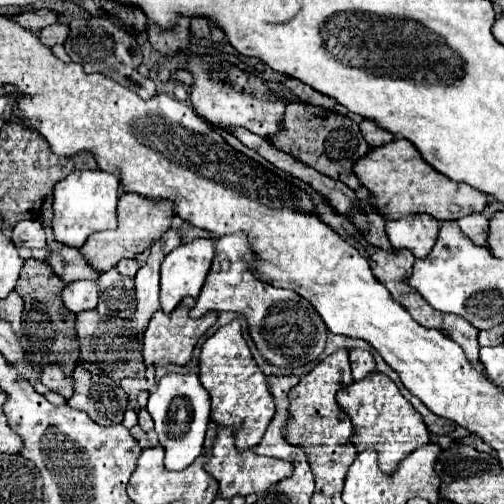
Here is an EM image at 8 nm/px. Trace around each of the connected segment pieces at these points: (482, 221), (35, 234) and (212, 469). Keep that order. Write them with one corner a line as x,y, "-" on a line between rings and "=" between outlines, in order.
470,214
458,220
462,232
476,244
476,246
486,246
488,238
488,218
484,214
=
22,220
14,228
12,242
16,246
26,246
26,248
46,248
46,234
42,224
38,220
=
210,426
206,432
204,440
204,454
208,454
208,460
204,462
206,472
218,482
222,498
234,498
234,496
248,496
248,494
258,494
268,490
272,484
292,476
292,464
268,456
258,456
252,450
238,452
232,436
232,428
222,428
222,426

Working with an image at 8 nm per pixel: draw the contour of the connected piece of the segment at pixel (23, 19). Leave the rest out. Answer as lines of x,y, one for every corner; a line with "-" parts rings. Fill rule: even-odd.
30,10
30,12
22,12
22,14
14,16
16,24
20,24
22,28
32,30
32,32
38,32
38,30
54,24
56,20
58,20
58,16
52,10

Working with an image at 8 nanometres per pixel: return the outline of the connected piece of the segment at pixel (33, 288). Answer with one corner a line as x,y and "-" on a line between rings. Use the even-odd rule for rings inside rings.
30,258
22,272
22,296
26,296
24,304
24,316
22,316
22,348
26,348
26,360
30,364
46,366
46,364
62,364
66,376
72,376
76,364
78,364
78,336
74,332
74,320
76,316
68,312
62,304
62,288
66,286
50,266
46,266
42,260

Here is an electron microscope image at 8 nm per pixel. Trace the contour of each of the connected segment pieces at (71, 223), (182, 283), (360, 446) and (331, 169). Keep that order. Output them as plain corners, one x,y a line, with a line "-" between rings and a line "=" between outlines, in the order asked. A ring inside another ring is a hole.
82,170
72,172
54,186
54,204
52,204
52,236
56,242
70,248
82,248
90,234
98,230
116,228
116,204
118,204
120,182
116,174
104,170
=
192,240
188,244
180,244
174,252
170,252
164,258
160,274
160,306
166,314
170,314
184,296
196,298
200,294
212,258
214,258
214,240
=
374,372
372,376
338,390
336,402
352,420
354,434
350,440
356,446
356,452
374,450
378,454
380,470
384,470
386,474
392,474
398,468
400,460
410,452
430,442
430,432
426,430
422,416
400,394
396,384
380,372
=
304,102
286,104
286,112
282,118
282,130
276,132
272,138
268,138
268,142
274,144
274,148
312,166
314,170
318,170
334,180
344,182
346,186
350,186
356,192
362,192
362,184
354,176
352,166
354,166
356,158
362,158
370,150
370,146
362,138
358,124
352,118
340,116
332,110
324,110
320,106
310,106

